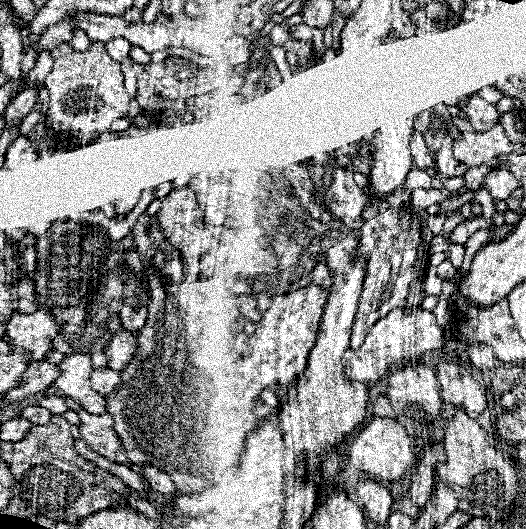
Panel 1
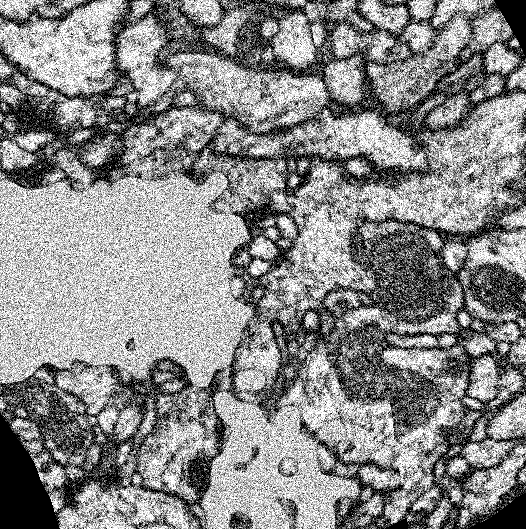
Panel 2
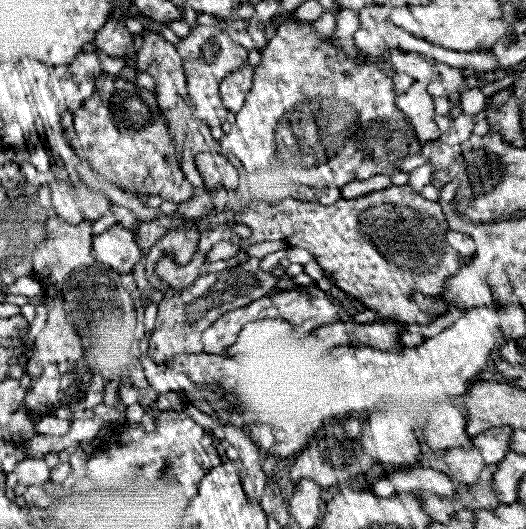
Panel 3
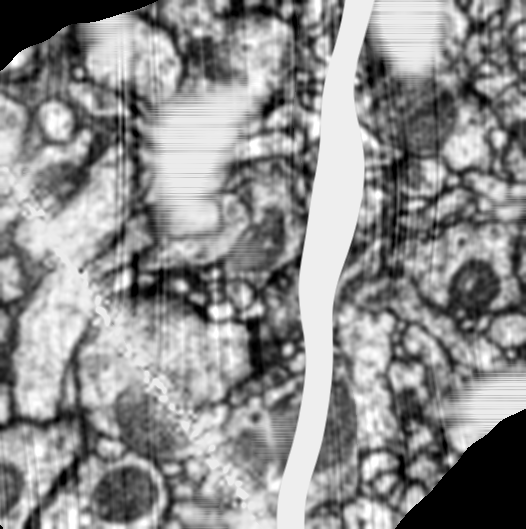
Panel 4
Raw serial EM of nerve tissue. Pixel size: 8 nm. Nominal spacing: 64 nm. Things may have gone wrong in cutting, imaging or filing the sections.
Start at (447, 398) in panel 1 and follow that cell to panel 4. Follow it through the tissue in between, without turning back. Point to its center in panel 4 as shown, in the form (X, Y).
(57, 123)

